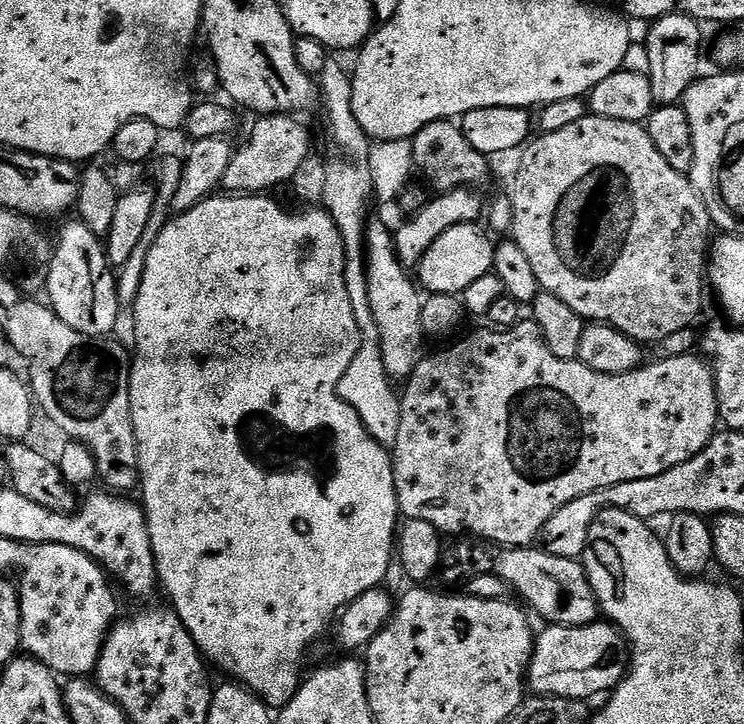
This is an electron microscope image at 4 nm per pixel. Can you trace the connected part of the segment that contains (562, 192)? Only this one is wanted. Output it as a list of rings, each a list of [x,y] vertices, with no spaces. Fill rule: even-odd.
[[[587,114],[580,121],[573,122],[562,130],[545,132],[538,136],[523,149],[524,157],[520,160],[520,169],[516,172],[516,181],[512,184],[512,192],[510,191],[510,236],[518,246],[522,246],[522,254],[526,254],[541,289],[562,298],[562,302],[566,302],[566,306],[570,306],[570,310],[577,312],[585,322],[617,328],[622,334],[637,342],[664,340],[667,336],[676,336],[683,328],[690,327],[692,319],[699,314],[700,307],[704,304],[710,241],[714,236],[712,215],[709,214],[700,193],[692,185],[691,179],[685,173],[674,170],[674,166],[670,166],[670,162],[662,158],[658,146],[654,146],[654,141],[650,139],[647,127],[640,122],[631,124],[614,118]]]

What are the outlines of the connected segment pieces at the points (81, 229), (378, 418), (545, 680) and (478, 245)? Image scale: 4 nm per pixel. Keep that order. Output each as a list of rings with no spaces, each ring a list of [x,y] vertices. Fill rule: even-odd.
[[[84,223],[68,224],[60,232],[52,249],[52,260],[46,265],[48,271],[47,303],[66,322],[82,334],[93,338],[113,335],[115,323],[122,315],[122,305],[116,289],[117,273],[108,262],[101,237],[95,236]]]
[[[367,310],[359,313],[360,345],[358,354],[354,354],[354,362],[350,362],[350,370],[342,374],[342,382],[336,384],[336,392],[362,418],[362,426],[374,437],[383,448],[391,450],[394,442],[398,442],[398,422],[400,421],[400,396],[392,387],[394,381],[388,375],[386,366],[382,362],[382,346],[378,326]]]
[[[548,624],[541,632],[539,629],[535,637],[526,684],[537,696],[557,696],[588,702],[591,696],[603,697],[617,688],[628,675],[629,667],[630,645],[615,624]]]
[[[475,223],[454,226],[439,236],[426,254],[422,254],[418,265],[418,284],[425,293],[459,297],[466,286],[492,272],[493,241],[488,241],[487,231],[479,232],[476,227]]]

